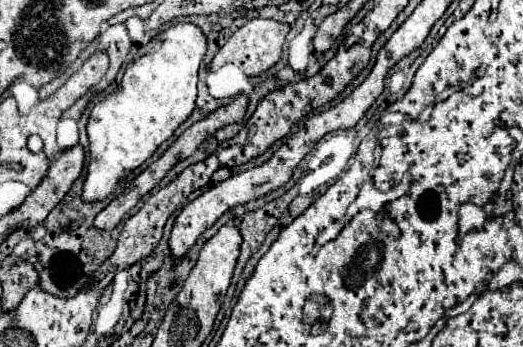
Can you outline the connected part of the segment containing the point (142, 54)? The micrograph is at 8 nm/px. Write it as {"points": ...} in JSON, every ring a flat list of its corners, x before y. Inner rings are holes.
{"points":[[176,23,156,35,148,45,138,49,134,61,126,67,120,87,108,95,104,101,96,103,90,113,88,121,88,139,90,139,90,165,88,175,84,181,82,199,84,201,102,201,106,199,112,189,126,177,126,173,140,167,172,133,182,125,194,105,196,105,196,81,198,81,198,67,206,55,206,35,192,23]]}

